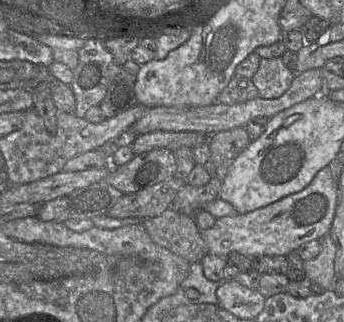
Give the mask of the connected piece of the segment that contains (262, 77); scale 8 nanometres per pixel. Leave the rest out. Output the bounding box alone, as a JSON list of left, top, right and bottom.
[251,58,295,99]

